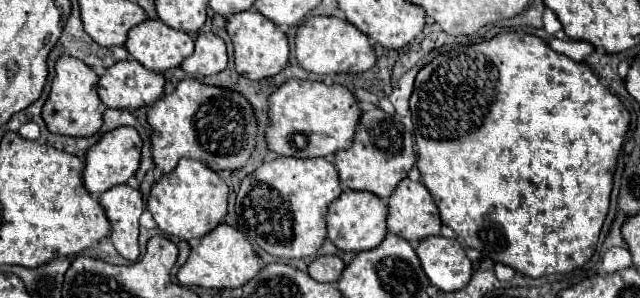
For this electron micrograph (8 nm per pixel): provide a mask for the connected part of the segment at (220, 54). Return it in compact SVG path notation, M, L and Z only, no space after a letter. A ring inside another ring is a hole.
M201 31L195 41L195 53L189 55L181 69L189 75L215 75L227 67L227 45L215 33Z

